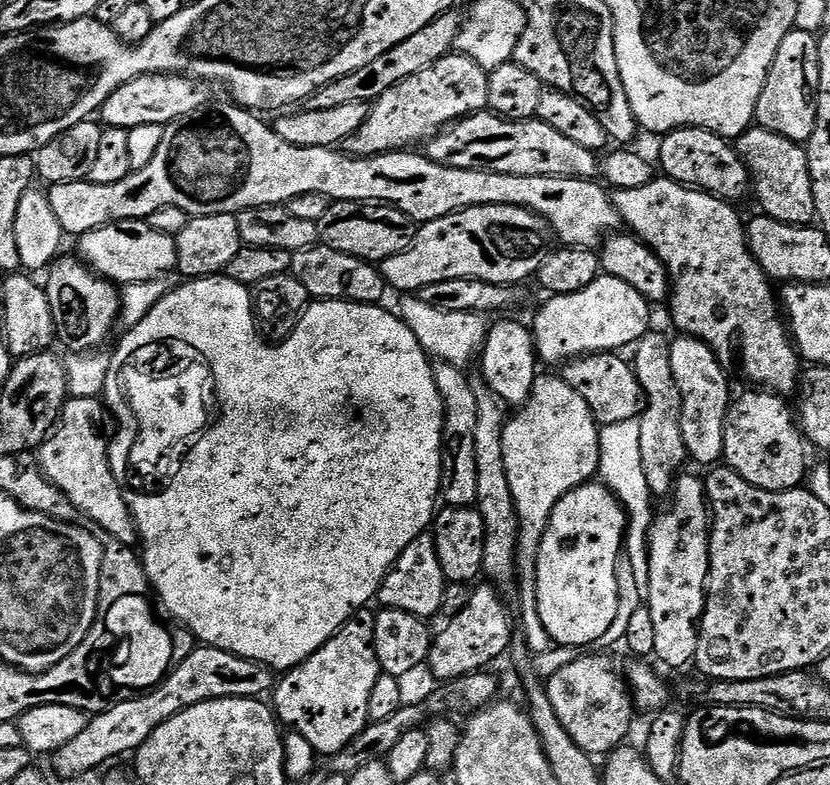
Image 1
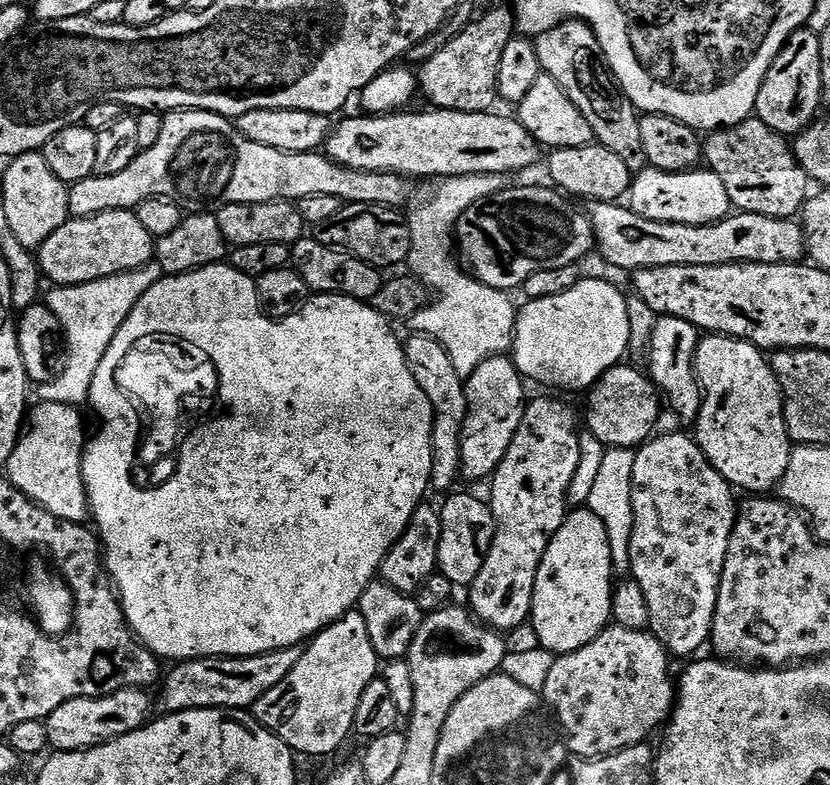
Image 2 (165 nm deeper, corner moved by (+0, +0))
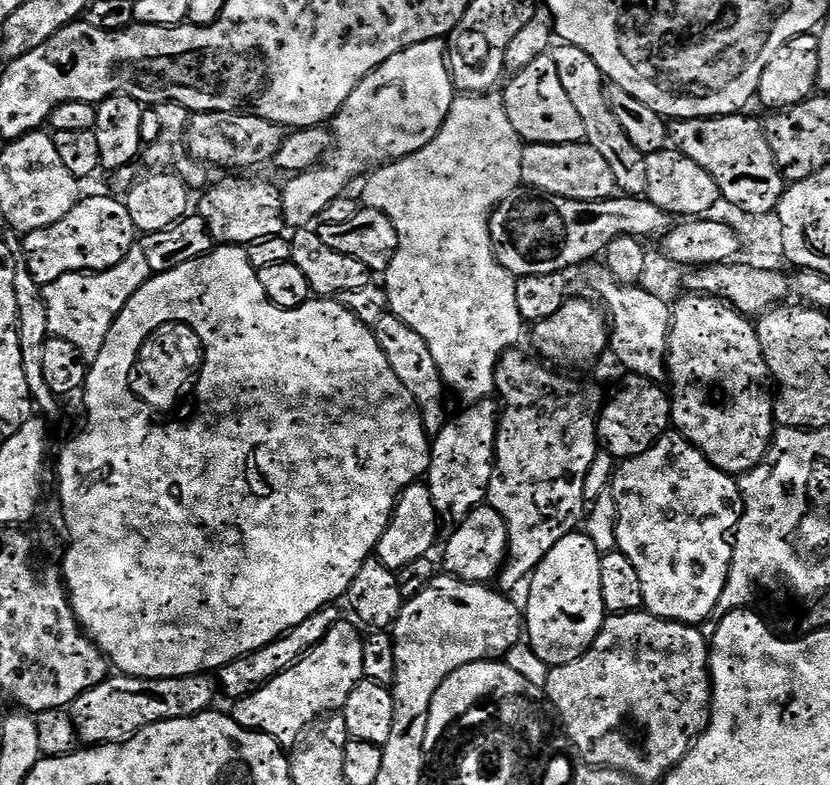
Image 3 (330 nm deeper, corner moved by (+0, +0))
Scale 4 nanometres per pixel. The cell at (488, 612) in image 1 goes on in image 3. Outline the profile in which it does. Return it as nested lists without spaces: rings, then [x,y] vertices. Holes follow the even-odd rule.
[[[520,351],[504,353],[496,367],[495,395],[502,401],[502,415],[496,435],[496,463],[492,465],[487,499],[490,507],[498,510],[508,523],[508,559],[504,561],[498,577],[499,587],[504,590],[516,588],[520,583],[523,585],[542,558],[546,558],[546,554],[550,554],[562,538],[581,527],[586,516],[584,483],[598,451],[598,421],[606,400],[606,392],[598,385],[588,380],[575,380],[572,377],[575,375],[553,370],[547,363],[537,362],[531,355],[528,357]]]

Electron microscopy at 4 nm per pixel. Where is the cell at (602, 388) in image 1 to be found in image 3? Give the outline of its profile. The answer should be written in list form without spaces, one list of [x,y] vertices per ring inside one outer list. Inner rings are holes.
[[[635,374],[623,377],[620,389],[607,397],[601,407],[598,421],[598,440],[603,451],[610,453],[617,461],[628,460],[654,446],[661,436],[669,431],[672,423],[672,401],[669,393],[660,389],[654,380],[647,380]]]

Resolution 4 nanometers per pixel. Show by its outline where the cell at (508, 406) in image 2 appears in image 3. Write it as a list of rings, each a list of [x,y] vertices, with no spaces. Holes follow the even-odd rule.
[[[495,399],[467,405],[435,433],[431,441],[432,461],[428,463],[426,483],[434,498],[436,513],[445,525],[455,526],[488,499],[492,465],[496,463],[496,435],[500,429],[501,409]]]

